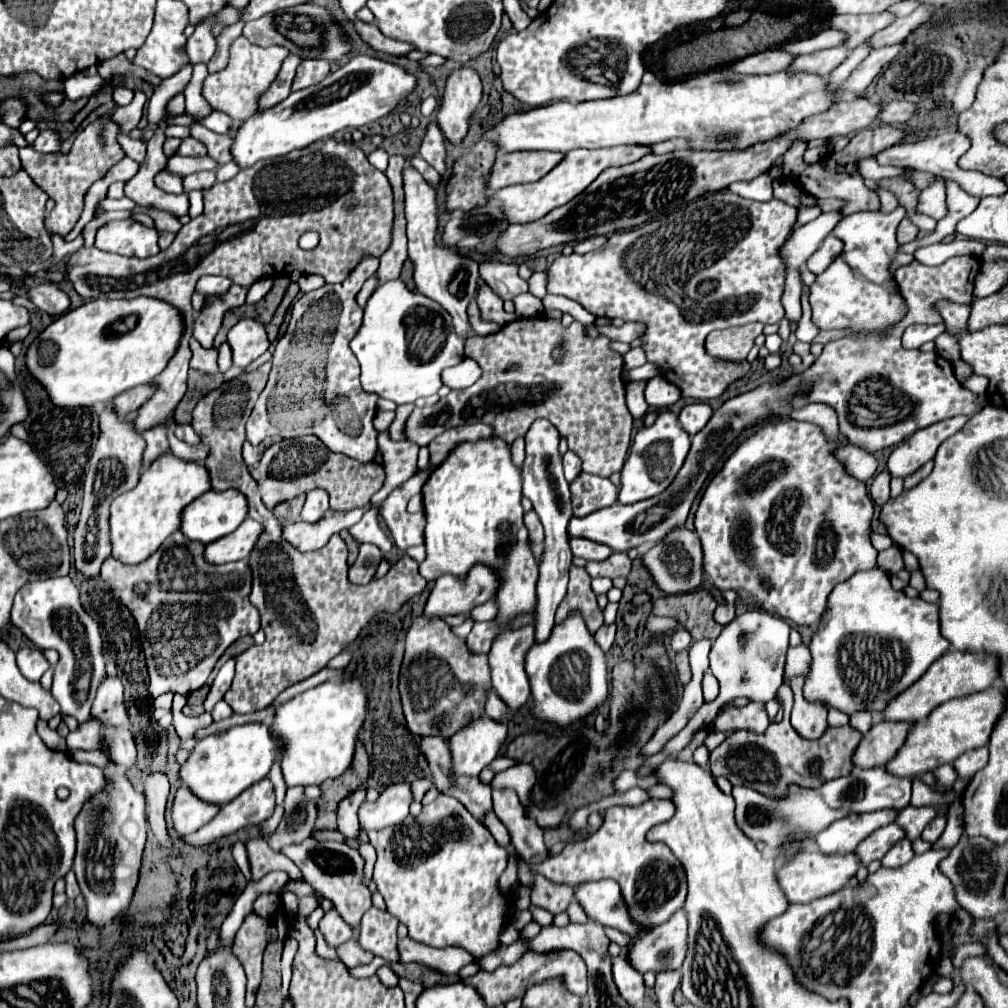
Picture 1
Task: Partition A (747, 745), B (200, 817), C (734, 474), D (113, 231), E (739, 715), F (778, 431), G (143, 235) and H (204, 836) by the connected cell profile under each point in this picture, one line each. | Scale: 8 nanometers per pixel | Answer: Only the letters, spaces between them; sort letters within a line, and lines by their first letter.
A
B
C F
D G
E
H

